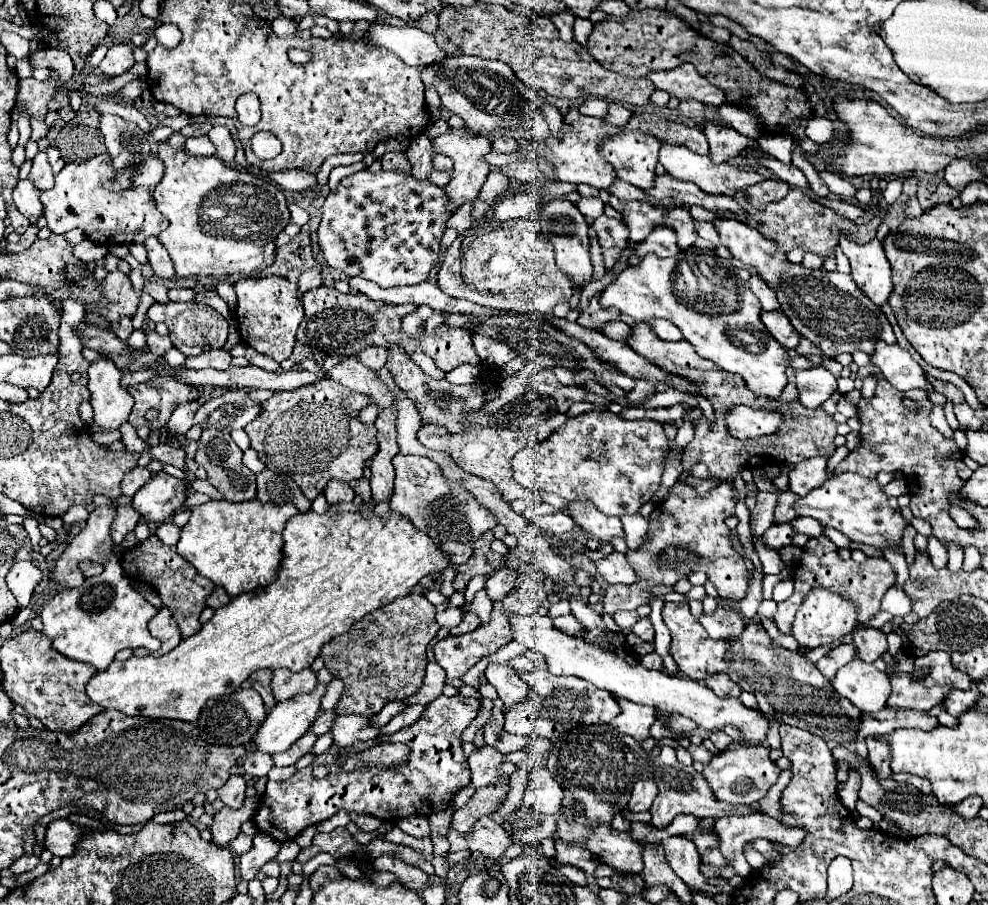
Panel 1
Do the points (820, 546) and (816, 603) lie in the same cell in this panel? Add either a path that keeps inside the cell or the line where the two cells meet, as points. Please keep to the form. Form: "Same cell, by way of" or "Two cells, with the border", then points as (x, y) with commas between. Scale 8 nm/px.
Two cells, with the border (794, 620), (798, 609), (802, 606), (803, 600), (807, 599), (808, 593), (816, 589), (827, 589), (832, 593), (841, 595), (844, 599)

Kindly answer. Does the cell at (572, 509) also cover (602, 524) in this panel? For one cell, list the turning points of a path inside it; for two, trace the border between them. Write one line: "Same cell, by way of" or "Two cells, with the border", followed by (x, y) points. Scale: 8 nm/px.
Same cell, by way of (588, 522)

